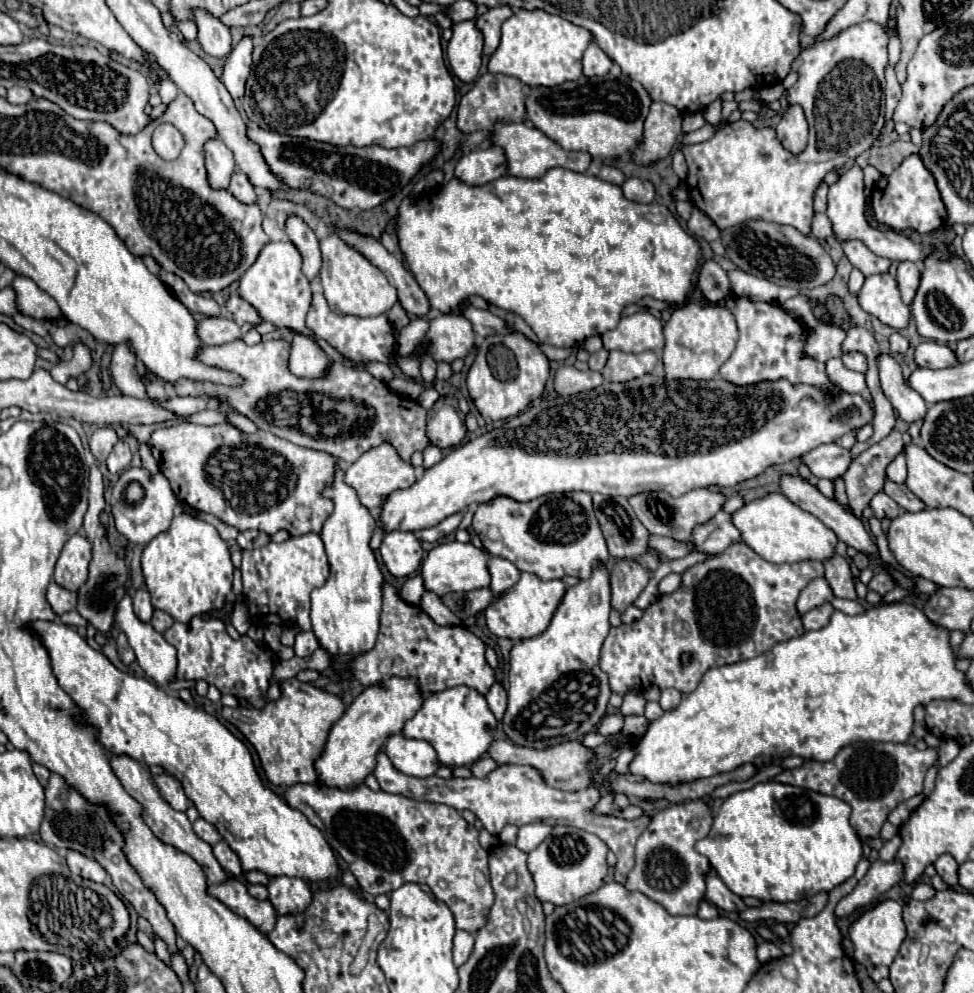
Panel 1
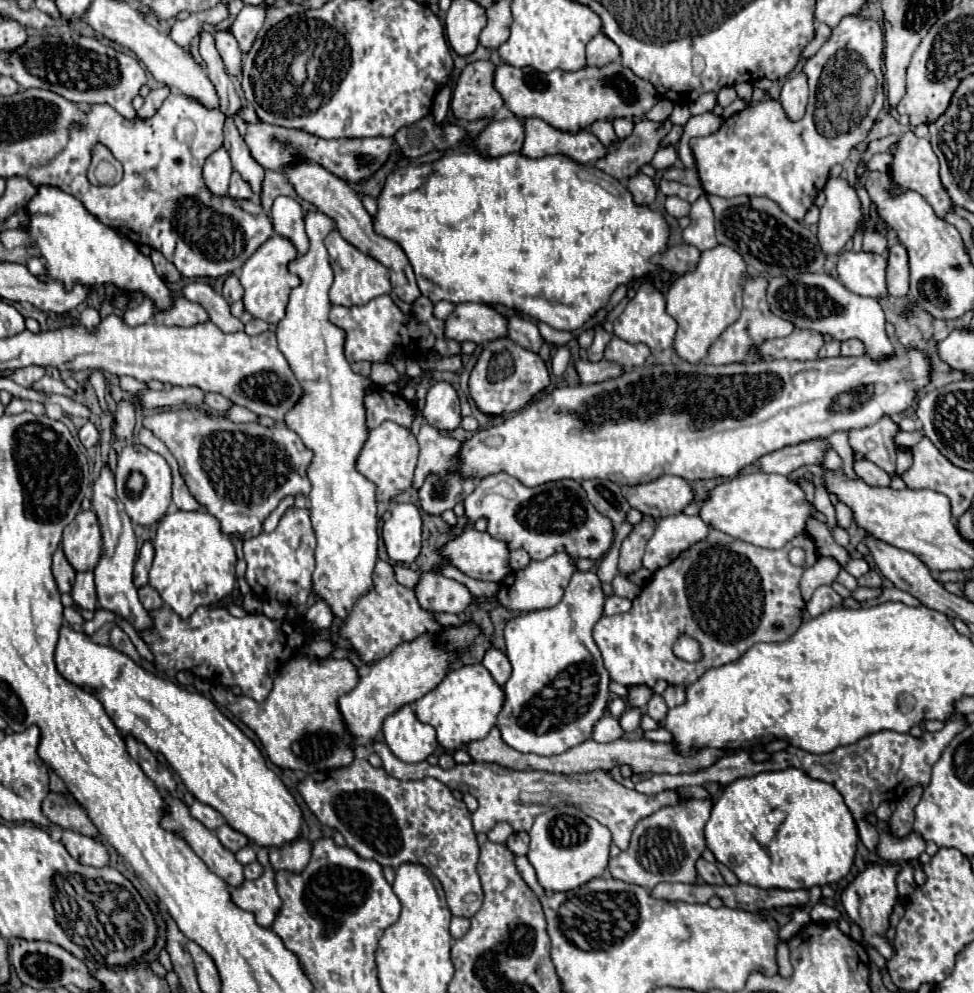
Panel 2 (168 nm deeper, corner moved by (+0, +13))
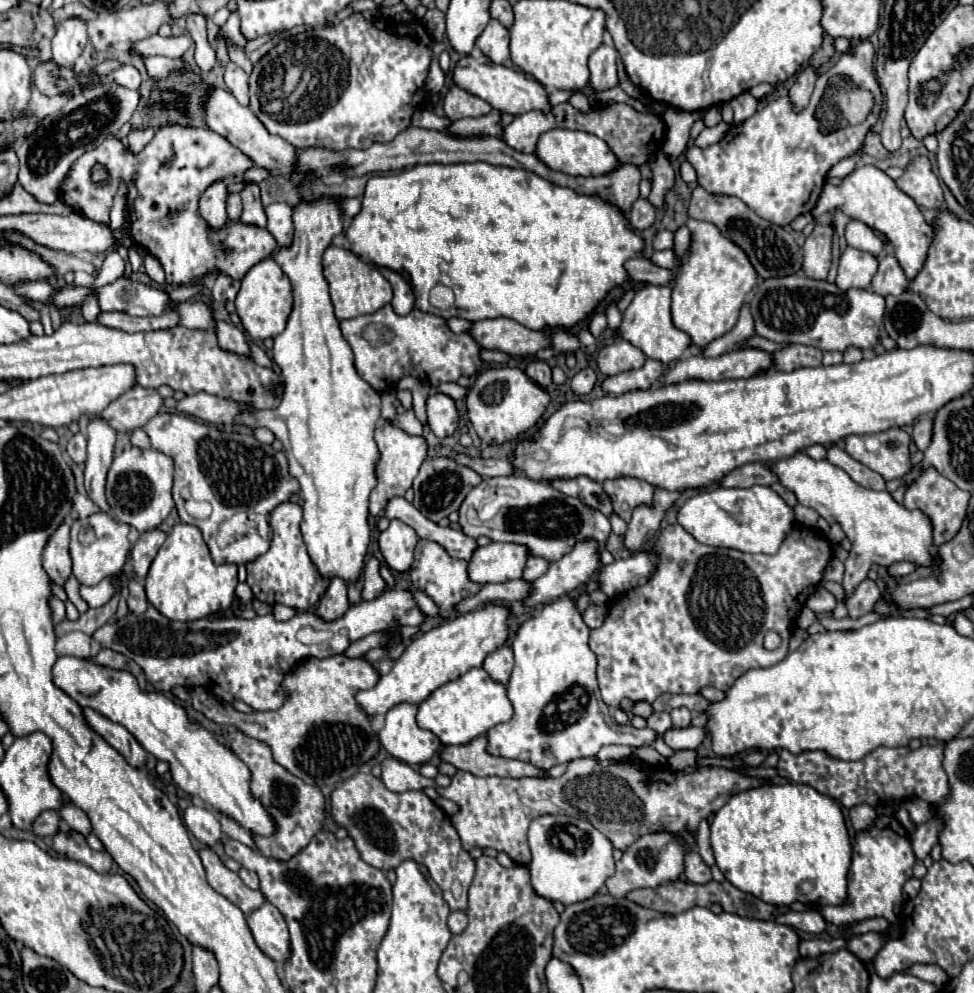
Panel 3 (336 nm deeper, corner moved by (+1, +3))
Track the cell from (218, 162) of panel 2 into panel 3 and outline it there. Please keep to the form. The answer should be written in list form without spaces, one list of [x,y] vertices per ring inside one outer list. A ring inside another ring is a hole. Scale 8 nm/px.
[[[224,179],[214,181],[200,197],[200,215],[206,219],[210,227],[222,227],[226,223],[226,197],[228,187]]]

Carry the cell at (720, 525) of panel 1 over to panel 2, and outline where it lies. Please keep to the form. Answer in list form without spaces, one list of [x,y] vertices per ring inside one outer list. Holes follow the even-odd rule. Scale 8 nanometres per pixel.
[[[697,515],[663,517],[657,523],[653,537],[647,541],[647,549],[643,555],[643,567],[649,571],[657,571],[665,567],[673,559],[677,559],[681,551],[705,539],[707,533],[709,533],[709,525],[705,525],[701,517]]]

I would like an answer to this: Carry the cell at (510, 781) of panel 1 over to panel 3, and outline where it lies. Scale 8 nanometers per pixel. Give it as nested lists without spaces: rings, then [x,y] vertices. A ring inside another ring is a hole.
[[[394,757],[384,759],[380,765],[382,765],[382,781],[394,793],[433,787],[441,797],[462,805],[460,813],[456,813],[454,827],[466,851],[470,851],[472,847],[482,847],[482,849],[494,847],[496,851],[506,851],[512,857],[512,861],[522,865],[530,863],[526,833],[530,821],[540,815],[538,801],[552,801],[556,807],[568,809],[568,813],[572,813],[574,817],[584,817],[598,831],[612,837],[614,849],[624,851],[640,835],[654,831],[662,823],[664,829],[670,833],[680,833],[682,829],[688,829],[686,841],[694,843],[698,823],[704,817],[716,813],[722,805],[728,803],[732,795],[746,791],[750,787],[758,787],[762,783],[762,779],[744,777],[724,767],[702,767],[694,773],[680,775],[674,783],[662,783],[654,779],[650,781],[650,773],[644,769],[642,771],[630,769],[626,761],[612,767],[600,767],[594,761],[594,757],[582,757],[582,759],[574,759],[568,771],[558,779],[476,777],[472,773],[458,771],[452,777],[450,787],[443,789],[436,785],[434,779],[420,775],[414,767]],[[736,783],[738,783],[738,791],[736,791]]]

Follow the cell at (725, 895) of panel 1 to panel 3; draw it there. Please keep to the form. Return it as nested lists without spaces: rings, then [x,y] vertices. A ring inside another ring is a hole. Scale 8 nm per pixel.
[[[692,851],[692,853],[686,855],[686,863],[684,863],[684,865],[686,865],[686,867],[684,867],[684,875],[686,875],[686,879],[688,879],[690,883],[700,883],[700,885],[704,885],[704,883],[710,883],[710,881],[712,881],[710,867],[702,861],[702,857],[700,857],[696,851]]]

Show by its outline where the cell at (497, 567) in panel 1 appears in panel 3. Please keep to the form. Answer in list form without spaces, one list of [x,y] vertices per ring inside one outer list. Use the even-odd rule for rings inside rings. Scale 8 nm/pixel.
[[[528,557],[526,567],[524,567],[524,573],[522,573],[522,579],[532,583],[532,581],[536,581],[546,569],[548,569],[548,561],[546,561],[546,559],[540,559],[540,557]]]

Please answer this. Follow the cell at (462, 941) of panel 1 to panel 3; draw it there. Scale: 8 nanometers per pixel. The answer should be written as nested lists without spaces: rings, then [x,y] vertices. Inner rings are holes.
[[[464,911],[450,913],[450,917],[448,917],[448,929],[452,931],[452,935],[460,935],[466,929],[466,925],[468,925],[468,917],[466,917]]]

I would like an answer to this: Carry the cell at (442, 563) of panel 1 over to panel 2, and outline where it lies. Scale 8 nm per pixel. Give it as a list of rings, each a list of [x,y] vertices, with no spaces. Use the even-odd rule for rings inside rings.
[[[465,529],[457,539],[451,539],[441,553],[453,567],[473,579],[503,581],[511,573],[509,567],[509,543],[493,539],[489,533]]]

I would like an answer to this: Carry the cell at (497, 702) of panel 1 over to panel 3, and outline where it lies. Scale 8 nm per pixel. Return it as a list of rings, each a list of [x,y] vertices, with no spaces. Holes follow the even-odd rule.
[[[500,647],[494,653],[490,653],[484,661],[484,671],[496,681],[506,685],[514,667],[514,657],[512,657],[512,649],[510,647]]]

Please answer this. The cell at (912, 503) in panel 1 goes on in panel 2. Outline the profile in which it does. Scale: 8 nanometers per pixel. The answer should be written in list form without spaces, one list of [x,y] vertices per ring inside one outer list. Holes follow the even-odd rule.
[[[883,417],[871,427],[849,431],[849,445],[855,453],[861,453],[865,459],[873,461],[889,475],[893,475],[895,453],[897,453],[897,443],[895,443],[897,431],[899,425],[891,417]]]

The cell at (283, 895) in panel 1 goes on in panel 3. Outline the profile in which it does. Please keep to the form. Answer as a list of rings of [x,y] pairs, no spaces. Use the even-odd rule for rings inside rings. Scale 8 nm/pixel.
[[[240,731],[226,733],[224,741],[250,767],[250,771],[252,771],[252,793],[264,803],[264,807],[270,811],[270,815],[276,821],[276,833],[274,835],[270,835],[270,837],[254,835],[254,841],[256,841],[260,853],[264,857],[272,857],[276,861],[292,859],[318,833],[318,829],[322,825],[322,817],[324,817],[324,795],[316,787],[306,785],[302,779],[294,777],[284,767],[280,767],[272,759],[270,747],[264,745],[262,741],[246,737]]]

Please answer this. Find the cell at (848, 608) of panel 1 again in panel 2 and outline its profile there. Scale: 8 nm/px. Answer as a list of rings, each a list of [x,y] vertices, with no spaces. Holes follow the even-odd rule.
[[[885,587],[883,593],[881,593],[881,597],[873,599],[873,601],[865,601],[865,603],[861,603],[861,605],[879,605],[879,603],[885,603],[885,601],[901,601],[901,603],[911,605],[911,607],[919,607],[919,605],[921,605],[913,595],[909,595],[909,593],[905,593],[905,591],[899,591],[897,587],[891,587],[891,589]]]

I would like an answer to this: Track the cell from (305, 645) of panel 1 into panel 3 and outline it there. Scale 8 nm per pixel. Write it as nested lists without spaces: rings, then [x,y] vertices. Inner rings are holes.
[[[332,579],[330,587],[326,589],[324,597],[320,599],[318,607],[314,609],[316,617],[324,621],[334,621],[336,617],[342,617],[348,611],[348,599],[346,599],[346,585],[342,579]]]

